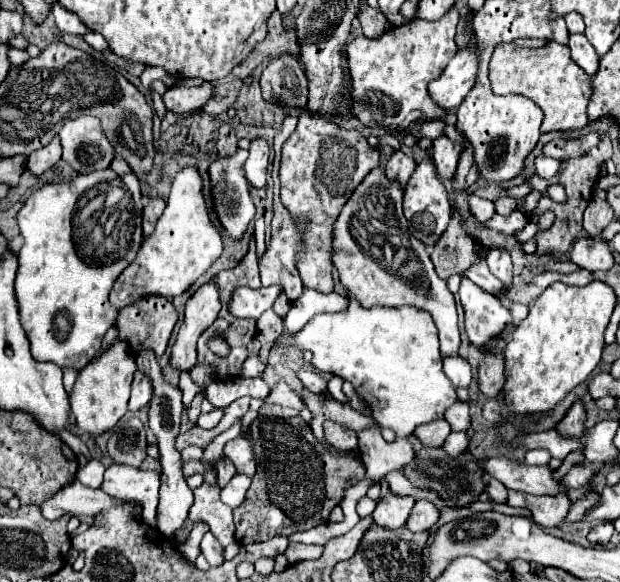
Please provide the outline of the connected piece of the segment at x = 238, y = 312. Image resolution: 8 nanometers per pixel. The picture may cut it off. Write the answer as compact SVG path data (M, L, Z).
M240 286L234 290L232 300L230 300L230 314L236 318L260 318L262 312L272 308L274 300L282 294L282 286L268 286L268 288L258 288L250 290L248 286Z

